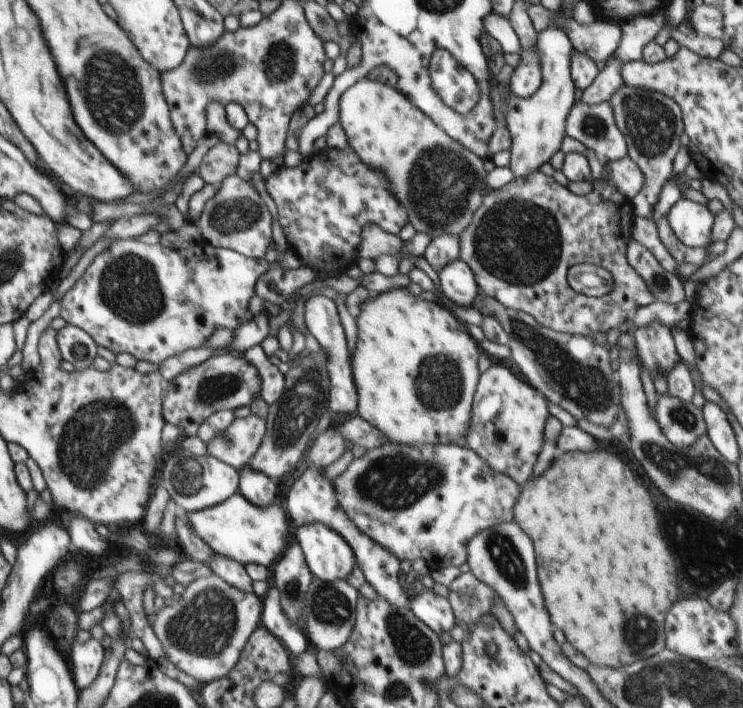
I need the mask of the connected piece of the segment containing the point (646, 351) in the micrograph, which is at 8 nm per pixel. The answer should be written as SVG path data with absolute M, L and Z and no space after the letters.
M653 322L637 328L632 333L639 360L651 375L661 373L666 376L666 372L671 371L681 362L671 330L662 323Z

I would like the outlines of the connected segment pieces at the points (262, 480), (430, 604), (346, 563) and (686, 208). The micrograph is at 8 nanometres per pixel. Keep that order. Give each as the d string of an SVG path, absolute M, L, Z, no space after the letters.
M246 466L239 473L240 494L246 497L253 505L269 507L277 499L277 483L265 474L252 470Z
M433 589L423 590L409 598L410 610L434 632L450 632L455 626L455 614L450 601Z
M322 523L297 527L294 538L300 543L314 577L323 581L346 581L357 566L350 545Z
M680 197L667 219L678 240L686 246L706 249L711 244L715 214L706 205Z

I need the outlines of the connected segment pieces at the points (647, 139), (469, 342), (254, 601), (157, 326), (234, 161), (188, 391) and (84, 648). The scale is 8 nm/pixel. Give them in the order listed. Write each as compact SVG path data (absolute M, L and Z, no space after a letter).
M623 85L609 100L615 121L623 132L629 157L640 167L645 178L642 190L633 198L633 212L638 217L652 219L654 206L662 187L673 176L672 162L680 148L680 135L685 132L679 104L663 94Z
M408 287L374 294L359 308L360 313L355 318L357 342L351 356L358 416L382 431L390 443L462 444L469 429L473 396L481 375L478 371L480 346L470 336L466 323L446 306L410 293Z
M216 573L198 577L171 606L156 611L151 625L170 661L198 682L211 683L234 668L246 641L262 626L264 602L261 599L254 593L234 588Z
M136 238L118 239L110 248L98 254L94 260L92 260L92 264L88 266L84 275L77 280L72 289L66 292L65 296L61 298L62 310L60 316L66 323L78 325L81 329L90 333L90 336L96 341L97 346L108 348L110 352L116 355L120 354L120 352L127 352L128 354L132 354L136 360L148 360L148 362L160 365L166 358L180 354L180 352L184 352L184 350L188 350L188 348L200 348L204 346L204 342L210 338L218 328L229 328L233 331L242 323L253 319L254 316L249 309L250 299L255 295L257 280L260 279L262 275L266 275L270 269L271 264L264 257L261 259L248 258L232 249L219 248L210 251L204 243L190 242L186 248L170 249L160 245L160 243L147 244Z
M220 141L203 156L197 172L205 183L220 185L224 179L237 174L240 155L234 145Z
M231 353L212 356L174 378L165 402L166 420L179 426L184 436L197 434L201 424L215 412L250 406L260 397L261 384L257 368L244 357L236 357Z
M90 638L88 642L74 642L70 651L73 673L79 689L90 686L99 675L104 662L105 649L102 643Z

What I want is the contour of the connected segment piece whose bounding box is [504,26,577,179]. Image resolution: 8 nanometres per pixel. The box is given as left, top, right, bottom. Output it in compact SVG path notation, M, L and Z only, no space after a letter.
M554 26L554 27L547 28L542 32L539 32L537 36L537 41L535 44L539 48L539 55L541 60L541 73L543 76L542 84L540 85L540 88L538 88L538 90L536 90L536 92L529 97L522 98L520 96L516 96L513 92L510 91L510 94L508 94L508 106L506 107L506 113L504 116L506 127L511 134L511 150L510 150L511 161L510 161L509 167L512 169L512 172L514 173L514 176L516 179L524 179L528 175L532 175L536 171L539 171L540 166L542 166L542 164L546 164L546 162L549 162L550 158L552 158L552 154L560 150L560 146L562 146L562 140L564 140L564 137L566 136L565 120L569 115L570 109L575 105L577 101L577 99L574 97L574 92L576 92L576 87L571 77L571 54L574 52L574 50L573 50L570 37L561 28L559 29L558 27Z

